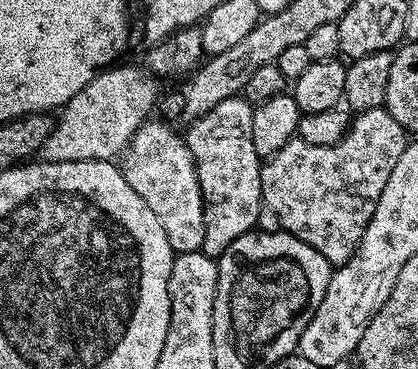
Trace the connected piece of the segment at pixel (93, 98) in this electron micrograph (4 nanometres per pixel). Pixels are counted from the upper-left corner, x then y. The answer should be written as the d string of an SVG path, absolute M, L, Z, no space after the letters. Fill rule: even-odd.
M123 63L117 67L102 70L72 99L63 105L54 122L52 135L44 139L40 150L44 161L114 161L125 150L134 137L134 132L155 112L160 96L159 82L153 73L145 68L137 69L134 63Z

